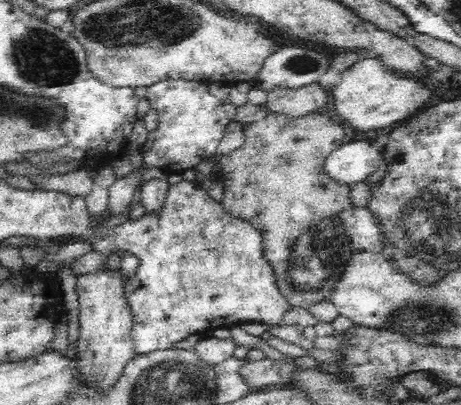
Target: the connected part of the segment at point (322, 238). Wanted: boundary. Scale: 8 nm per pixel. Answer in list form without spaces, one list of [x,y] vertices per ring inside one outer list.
[[[321,111],[295,119],[286,119],[281,114],[267,114],[264,118],[256,120],[256,122],[243,125],[243,132],[244,144],[227,155],[217,158],[221,166],[218,181],[224,189],[221,204],[224,205],[224,208],[234,218],[250,223],[254,229],[260,232],[260,237],[262,237],[262,258],[266,260],[266,264],[270,265],[271,276],[274,277],[274,285],[278,287],[278,292],[282,293],[288,304],[298,306],[298,308],[308,308],[308,304],[322,301],[326,295],[328,296],[331,285],[338,278],[342,266],[346,264],[346,258],[350,258],[350,255],[353,253],[352,249],[348,249],[348,239],[342,235],[342,227],[336,226],[336,219],[334,219],[337,212],[342,212],[345,208],[352,207],[350,197],[348,197],[349,186],[334,184],[334,181],[326,180],[326,177],[322,177],[322,173],[318,172],[320,162],[326,158],[327,154],[330,154],[332,150],[336,150],[341,144],[344,144],[344,129],[342,129],[342,125],[339,125],[339,123],[334,123],[325,111]]]

